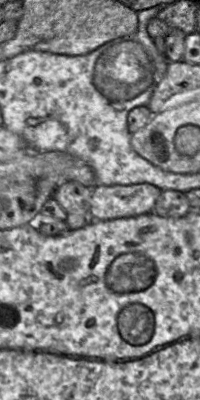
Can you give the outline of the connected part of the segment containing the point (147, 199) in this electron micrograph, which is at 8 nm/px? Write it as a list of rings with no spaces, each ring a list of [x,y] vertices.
[[[149,183],[97,185],[92,188],[89,211],[94,220],[111,220],[152,212],[162,190]]]

